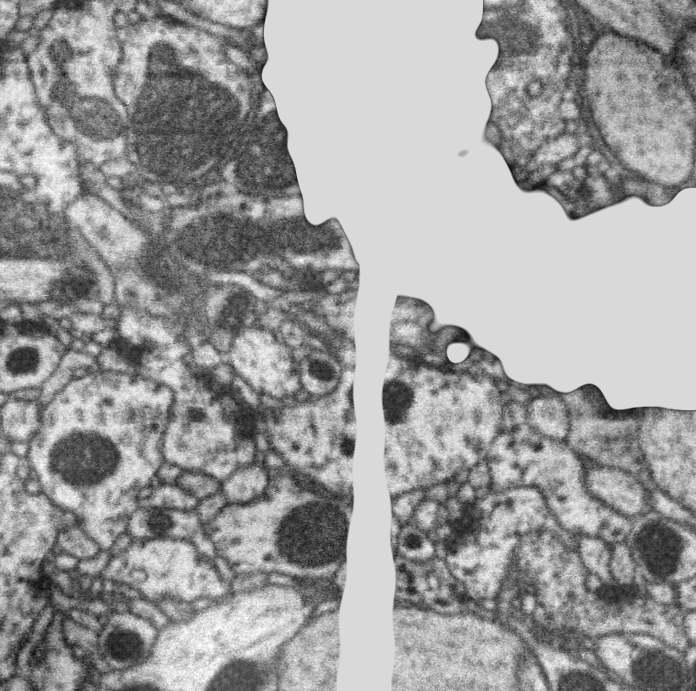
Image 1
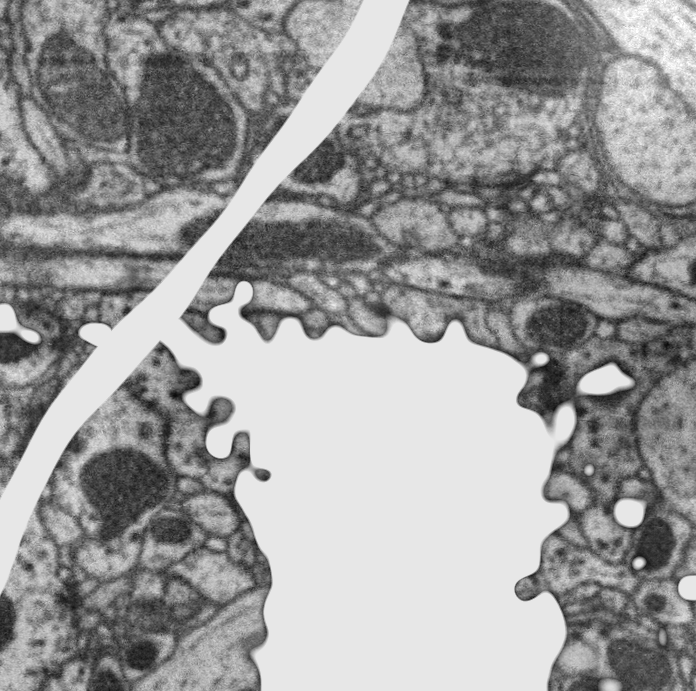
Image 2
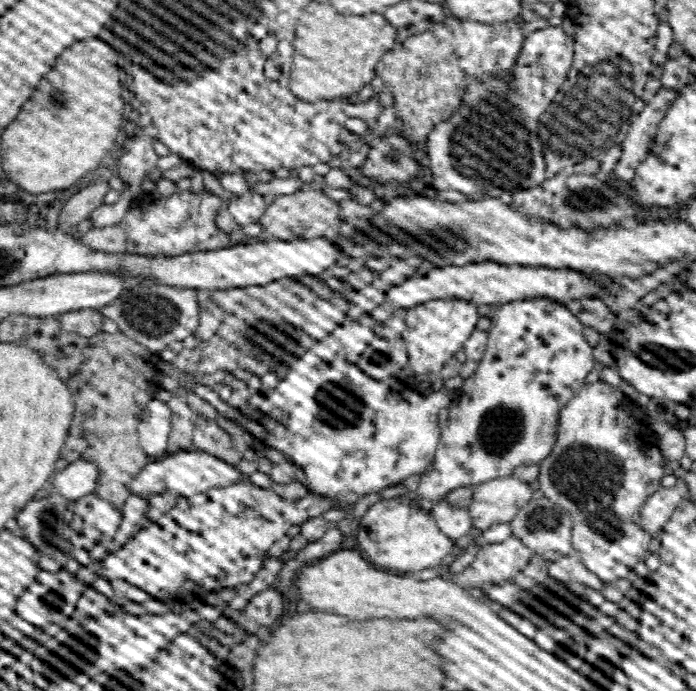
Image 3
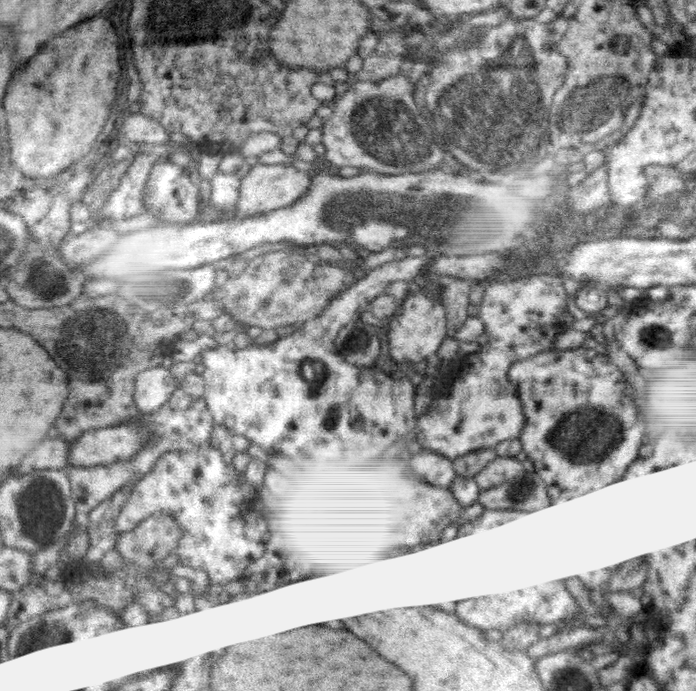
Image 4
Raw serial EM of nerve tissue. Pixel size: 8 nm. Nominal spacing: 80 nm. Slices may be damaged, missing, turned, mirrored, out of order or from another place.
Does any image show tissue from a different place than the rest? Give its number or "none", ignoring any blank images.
none

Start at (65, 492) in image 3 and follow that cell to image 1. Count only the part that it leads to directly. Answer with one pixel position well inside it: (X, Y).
(661, 503)

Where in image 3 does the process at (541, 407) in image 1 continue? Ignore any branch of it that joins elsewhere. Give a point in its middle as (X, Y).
(153, 428)

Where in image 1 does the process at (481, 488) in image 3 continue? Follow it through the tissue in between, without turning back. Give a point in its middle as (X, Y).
(167, 496)

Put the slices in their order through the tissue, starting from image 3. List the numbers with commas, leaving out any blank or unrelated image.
3, 2, 4, 1

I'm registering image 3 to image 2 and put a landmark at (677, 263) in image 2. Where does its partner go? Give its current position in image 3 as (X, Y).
(36, 251)

